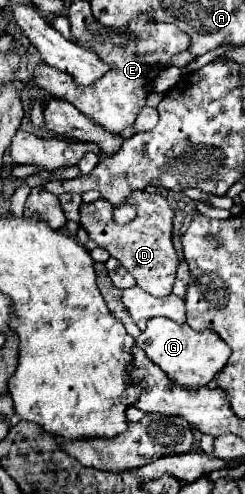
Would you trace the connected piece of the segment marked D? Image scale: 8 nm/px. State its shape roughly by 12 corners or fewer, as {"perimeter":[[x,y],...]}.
{"perimeter":[[130,195],[118,227],[104,199],[82,203],[88,237],[154,297],[172,291],[174,211],[162,195]]}

